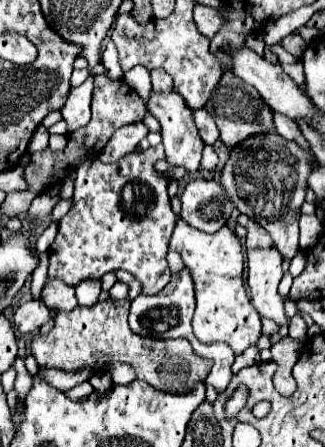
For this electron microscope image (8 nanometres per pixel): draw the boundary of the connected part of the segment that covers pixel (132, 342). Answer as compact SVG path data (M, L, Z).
M129 299L95 303L91 307L75 307L69 313L59 311L55 325L47 335L35 335L31 351L39 367L55 367L63 371L79 371L91 367L93 371L107 371L105 365L127 363L137 373L137 379L165 393L189 393L199 381L205 381L211 371L211 361L197 357L187 339L151 339L131 331L127 323Z

